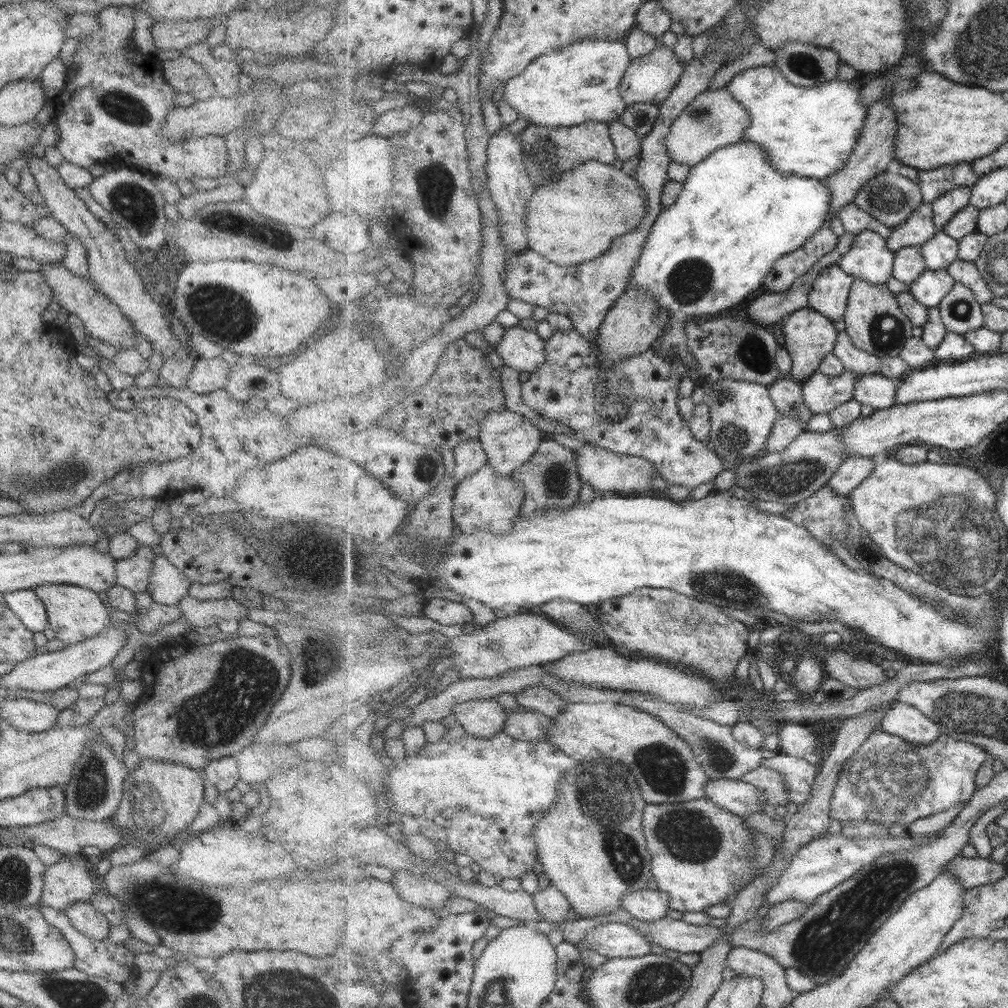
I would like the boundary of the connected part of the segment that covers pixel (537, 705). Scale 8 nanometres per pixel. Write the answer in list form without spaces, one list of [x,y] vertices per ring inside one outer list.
[[[547,683],[536,684],[514,695],[517,703],[531,711],[537,711],[551,719],[563,712],[568,703],[559,693],[548,688]]]

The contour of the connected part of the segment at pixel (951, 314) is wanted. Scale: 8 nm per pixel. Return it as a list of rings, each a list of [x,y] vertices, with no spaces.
[[[962,282],[954,284],[938,309],[948,332],[964,336],[967,332],[985,327],[982,304],[975,298],[973,290]]]

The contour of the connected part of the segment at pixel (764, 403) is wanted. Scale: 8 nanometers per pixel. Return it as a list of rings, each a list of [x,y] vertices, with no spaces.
[[[720,378],[705,388],[705,401],[710,406],[712,426],[706,443],[732,467],[755,457],[767,446],[774,422],[780,415],[769,386],[755,381]]]

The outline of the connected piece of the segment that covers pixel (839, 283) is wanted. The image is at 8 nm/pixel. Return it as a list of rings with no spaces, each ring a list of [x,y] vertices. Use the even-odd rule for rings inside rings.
[[[838,264],[824,268],[810,290],[809,307],[830,317],[832,321],[844,320],[855,279]]]

